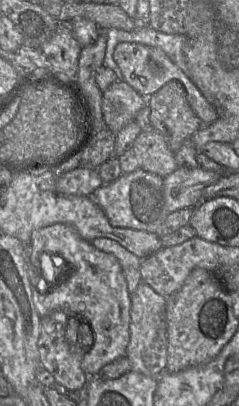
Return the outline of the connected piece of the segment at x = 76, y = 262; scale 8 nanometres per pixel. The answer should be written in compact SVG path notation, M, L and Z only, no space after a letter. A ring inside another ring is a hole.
M58 223L54 225L50 225L47 227L43 227L40 229L35 230L32 235L31 239L28 243L28 252L29 252L29 263L30 267L35 269L37 272L39 272L39 277L41 278L41 285L32 287L32 300L35 305L35 308L39 314L39 316L45 317L51 314L54 311L57 310L62 310L62 311L68 311L70 313L73 313L76 315L79 320L82 320L86 322L93 330L94 332L94 344L92 348L85 354L82 363L81 363L81 368L82 370L86 373L86 375L89 376L97 376L99 371L107 364L111 363L112 361L126 356L126 350L127 346L130 341L130 320L131 320L131 300L130 300L130 293L128 292L128 287L127 287L127 282L123 274L123 270L121 267L121 264L119 263L119 260L112 254L106 253L103 251L98 250L93 246L93 244L89 241L84 240L76 231L76 229L68 224L63 224L63 223ZM43 253L50 254L50 260L59 260L65 264L63 266L63 271L59 272L59 278L58 280L54 282L46 282L44 279L44 276L47 275L47 272L41 273L42 269L42 264L41 264L41 256Z

